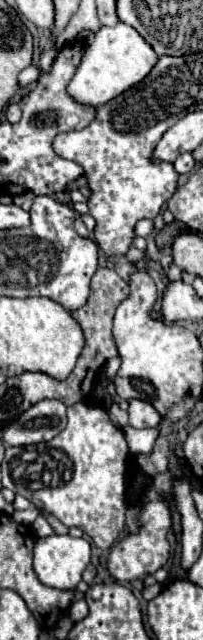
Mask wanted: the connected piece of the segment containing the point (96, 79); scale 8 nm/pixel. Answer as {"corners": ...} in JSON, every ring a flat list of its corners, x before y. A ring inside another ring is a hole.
{"corners":[[117,22,111,28,101,26,99,32,95,34,93,42,87,46,87,52,85,52,71,84,67,86,67,90,77,102,97,108,97,106,113,100,121,92,129,90,137,82,141,82,153,70,157,60,159,60,159,56,155,54,155,50,143,40,143,36,133,26,129,26,125,22]]}

